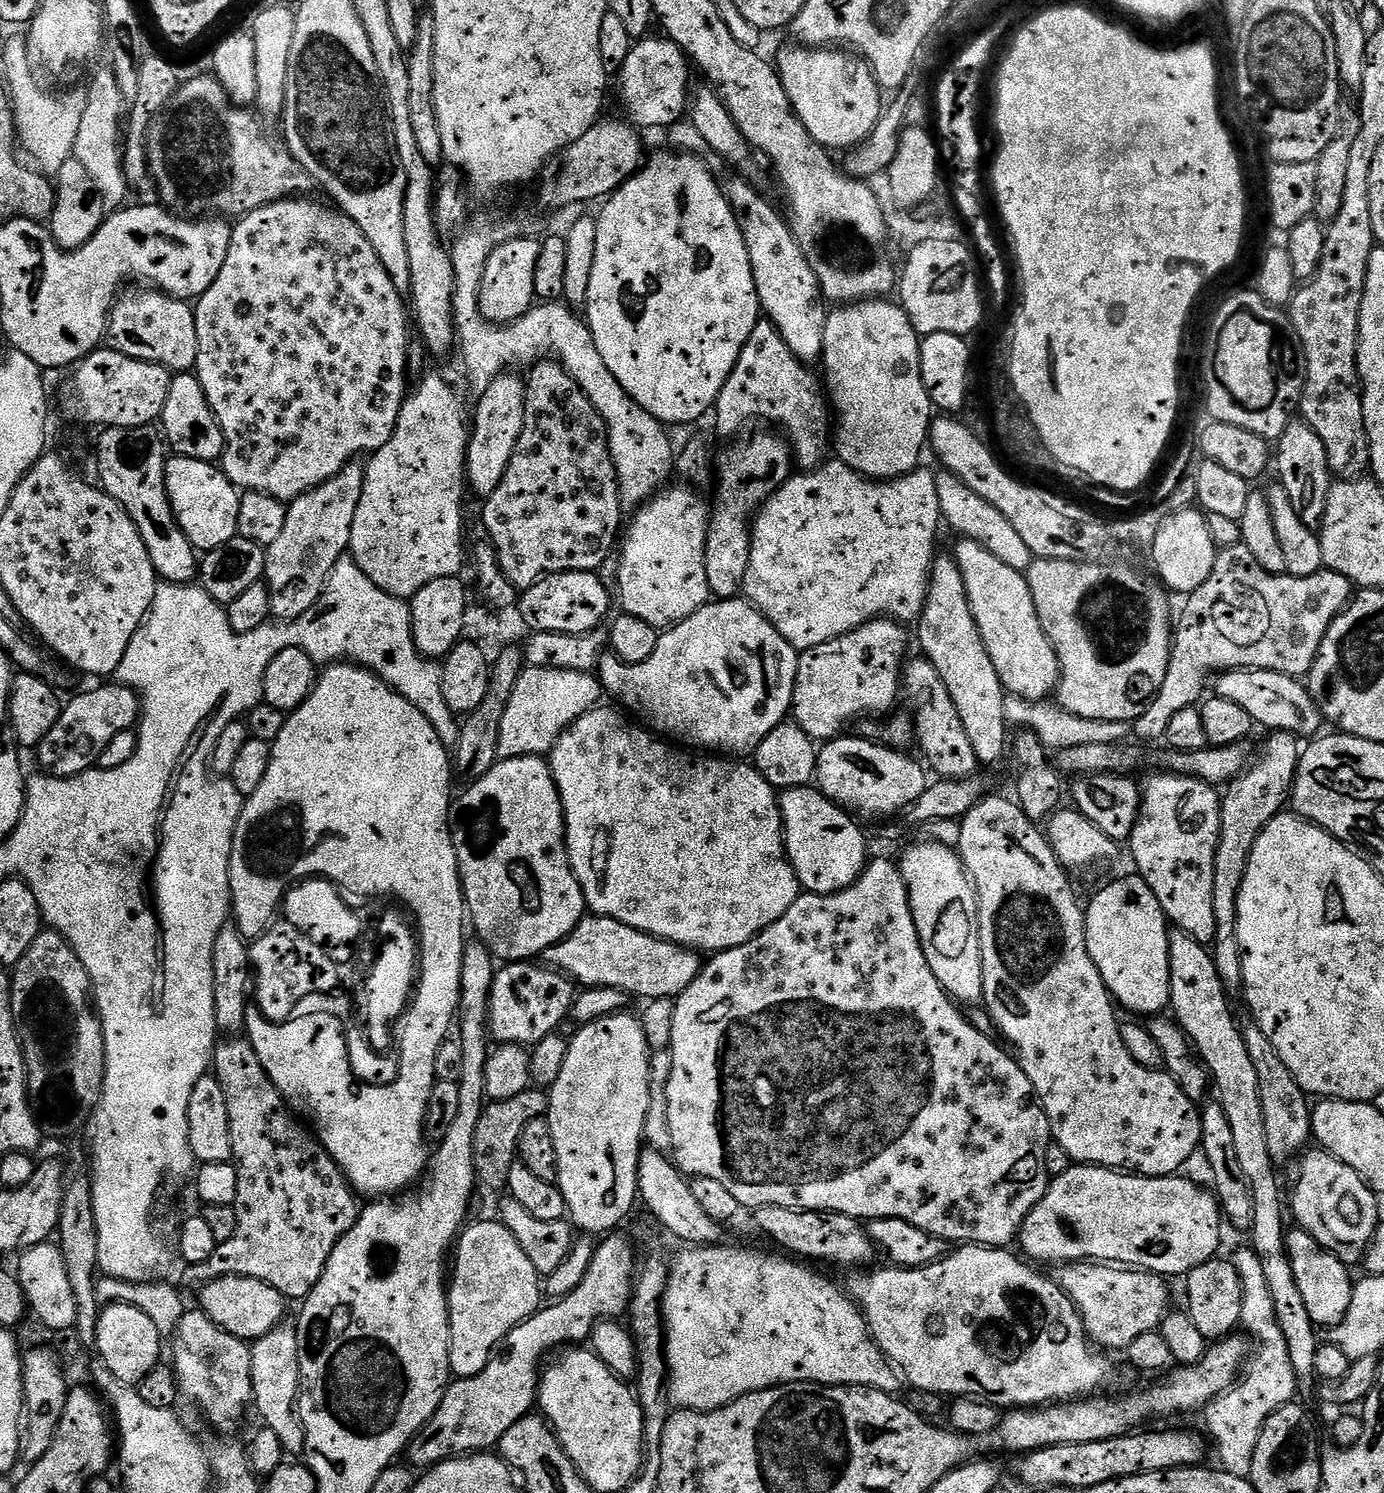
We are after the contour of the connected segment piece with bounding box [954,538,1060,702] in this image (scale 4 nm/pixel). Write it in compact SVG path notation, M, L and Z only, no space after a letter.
M960 538L955 542L954 557L965 582L970 610L1005 693L1047 701L1060 683L1060 663L1046 630L1042 630L1042 622L1038 622L1027 575L1006 566L1002 558L994 558L994 554L976 540Z

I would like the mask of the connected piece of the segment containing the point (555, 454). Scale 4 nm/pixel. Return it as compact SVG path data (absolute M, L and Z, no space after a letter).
M541 358L531 365L524 393L526 422L518 446L514 446L514 458L510 458L498 490L483 501L486 538L498 554L502 574L517 590L534 586L534 582L550 574L596 572L613 555L622 532L620 484L608 449L608 426L590 398L555 358Z

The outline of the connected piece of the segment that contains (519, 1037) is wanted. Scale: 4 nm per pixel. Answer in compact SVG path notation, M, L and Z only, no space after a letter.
M508 962L497 971L492 983L490 1006L488 1007L488 1031L496 1044L522 1044L531 1046L557 1031L560 1023L569 1019L572 1001L576 999L577 989L573 981L554 968L541 966L536 962Z

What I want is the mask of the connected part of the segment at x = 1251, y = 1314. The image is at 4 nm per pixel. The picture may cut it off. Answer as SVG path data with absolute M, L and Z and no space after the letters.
M1244 1246L1235 1255L1232 1254L1230 1259L1242 1282L1240 1328L1251 1337L1255 1347L1257 1344L1260 1349L1251 1353L1236 1383L1203 1408L1202 1417L1204 1416L1205 1424L1203 1427L1214 1445L1215 1455L1216 1452L1220 1455L1219 1467L1230 1474L1251 1477L1254 1450L1258 1447L1262 1426L1266 1426L1270 1414L1297 1399L1298 1389L1294 1366L1290 1366L1290 1350L1286 1347L1282 1326L1278 1326L1278 1314L1274 1314L1274 1298L1270 1296L1270 1286L1266 1283L1262 1262L1248 1246Z

